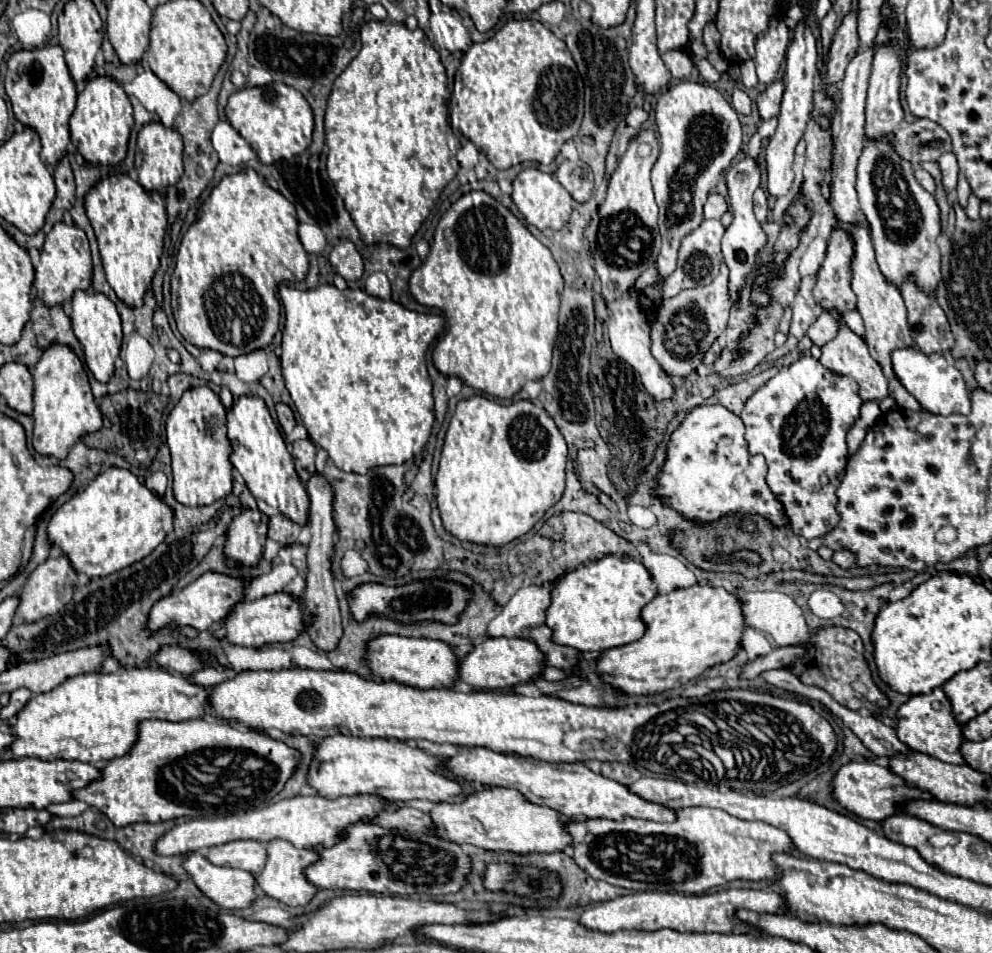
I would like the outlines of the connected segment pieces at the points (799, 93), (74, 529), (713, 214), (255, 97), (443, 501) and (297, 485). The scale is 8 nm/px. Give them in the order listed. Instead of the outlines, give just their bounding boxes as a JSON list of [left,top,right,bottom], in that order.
[[765,22,817,198],[47,468,173,578],[705,192,727,218],[225,82,313,164],[435,396,567,546],[227,396,309,524]]

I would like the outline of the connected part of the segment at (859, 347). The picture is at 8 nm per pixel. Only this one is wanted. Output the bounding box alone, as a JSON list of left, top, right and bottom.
[819,324,889,402]

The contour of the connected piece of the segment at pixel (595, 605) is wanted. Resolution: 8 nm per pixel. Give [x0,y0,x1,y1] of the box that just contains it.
[545,554,657,652]

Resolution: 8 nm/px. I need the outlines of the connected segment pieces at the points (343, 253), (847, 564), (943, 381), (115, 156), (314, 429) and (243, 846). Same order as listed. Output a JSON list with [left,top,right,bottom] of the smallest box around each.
[[329,240,363,282],[831,550,855,568],[891,344,971,414],[69,76,133,164],[279,284,445,474],[209,840,267,874]]

